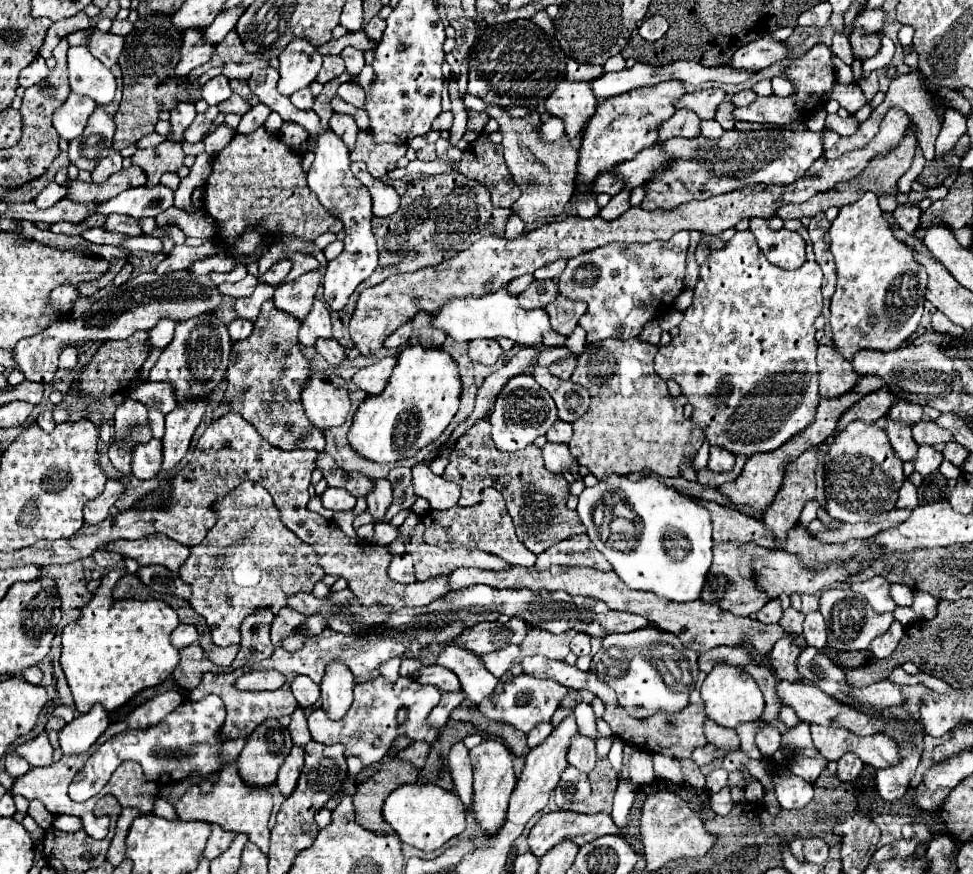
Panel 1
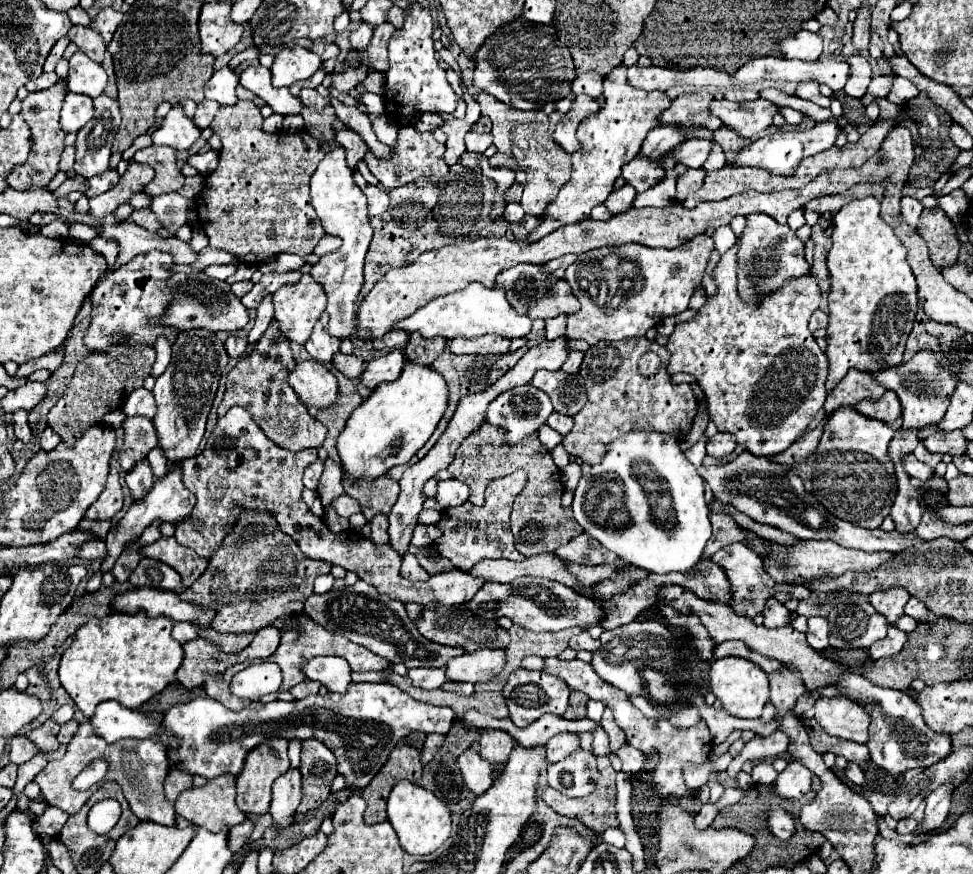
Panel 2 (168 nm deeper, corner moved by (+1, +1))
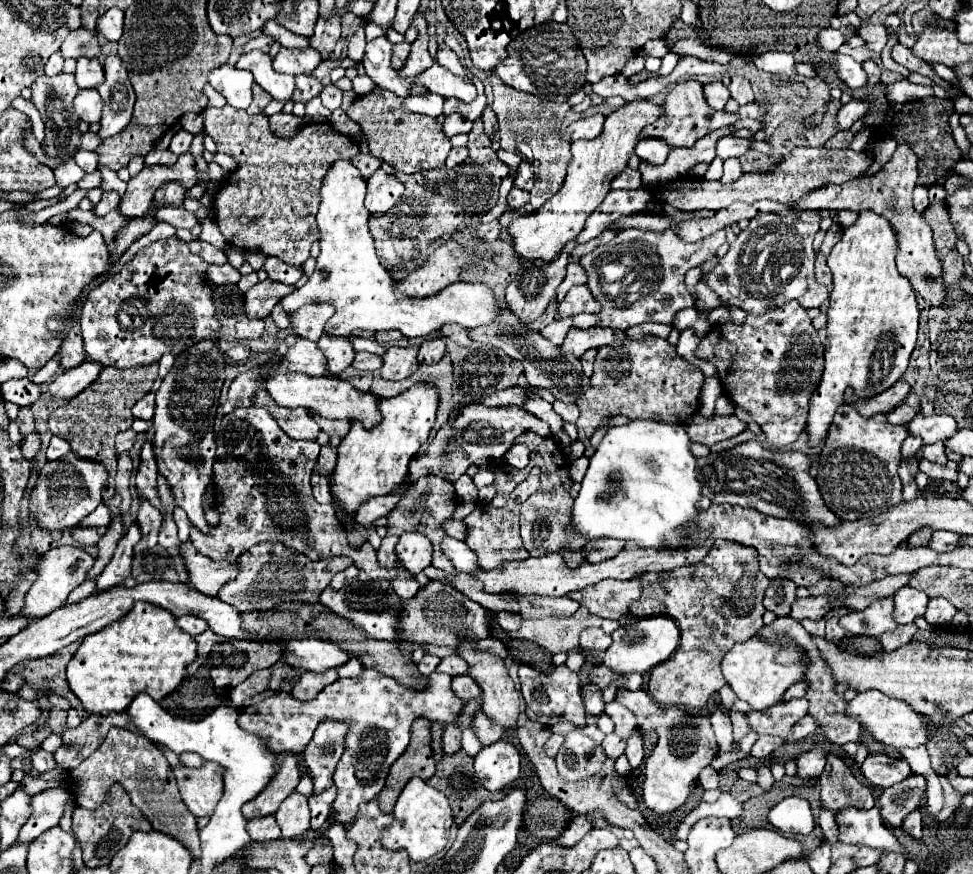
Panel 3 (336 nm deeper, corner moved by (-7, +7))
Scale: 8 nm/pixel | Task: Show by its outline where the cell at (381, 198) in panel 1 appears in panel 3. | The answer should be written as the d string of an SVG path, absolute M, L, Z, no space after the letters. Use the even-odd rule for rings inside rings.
M377 170L367 180L365 206L371 214L385 214L387 210L391 210L393 204L399 202L403 190L405 190L403 184L395 176L385 174L383 170Z

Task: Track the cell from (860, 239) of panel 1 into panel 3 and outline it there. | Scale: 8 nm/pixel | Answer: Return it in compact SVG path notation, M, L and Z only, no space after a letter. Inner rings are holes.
M869 210L859 212L857 222L845 228L843 238L829 254L833 292L827 310L825 372L809 406L807 432L811 446L817 446L827 434L833 414L845 402L843 394L847 388L853 388L857 398L869 398L893 386L907 370L917 340L919 306L909 278L895 266L895 256L895 228Z

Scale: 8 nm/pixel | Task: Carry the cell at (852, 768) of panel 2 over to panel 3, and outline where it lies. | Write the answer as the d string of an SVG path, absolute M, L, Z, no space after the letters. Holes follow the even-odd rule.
M871 754L861 764L863 776L879 788L889 788L911 774L911 768L905 760L893 760L887 754Z

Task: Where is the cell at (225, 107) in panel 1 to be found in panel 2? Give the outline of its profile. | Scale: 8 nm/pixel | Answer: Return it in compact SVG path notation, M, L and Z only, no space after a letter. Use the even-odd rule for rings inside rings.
M239 100L239 104L235 106L221 106L217 110L211 128L213 134L221 138L223 148L219 150L217 170L207 176L207 186L197 198L197 214L205 234L211 240L211 246L231 252L243 262L263 262L265 258L283 252L303 258L313 252L317 240L323 236L323 226L319 224L319 218L309 204L309 180L319 160L339 146L335 140L323 144L309 132L267 134L261 130L261 124L263 116L259 108L249 100Z

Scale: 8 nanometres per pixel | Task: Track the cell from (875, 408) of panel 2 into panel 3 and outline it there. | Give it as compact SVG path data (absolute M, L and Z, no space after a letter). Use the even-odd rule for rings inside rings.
M911 390L909 396L893 412L887 412L887 418L891 424L907 424L917 412L919 412L919 396Z

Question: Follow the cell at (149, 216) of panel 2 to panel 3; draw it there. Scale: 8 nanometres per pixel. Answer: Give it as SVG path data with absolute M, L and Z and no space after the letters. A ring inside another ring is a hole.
M165 206L165 208L159 208L155 212L155 220L157 222L167 222L175 228L193 228L197 224L197 218L195 214L187 212L183 206L181 208L171 208L171 206Z

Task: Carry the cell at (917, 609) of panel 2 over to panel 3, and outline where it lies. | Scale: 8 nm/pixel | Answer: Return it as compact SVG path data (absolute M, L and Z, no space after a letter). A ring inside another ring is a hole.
M929 598L925 620L931 626L947 626L951 624L951 618L955 616L955 606L947 602L945 598Z

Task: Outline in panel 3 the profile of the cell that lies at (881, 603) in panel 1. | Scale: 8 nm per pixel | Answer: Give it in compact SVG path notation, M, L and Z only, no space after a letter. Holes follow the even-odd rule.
M903 586L901 590L895 592L893 602L895 602L895 610L893 610L893 620L897 624L909 624L913 622L917 616L925 614L925 602L927 602L927 594L911 588L911 586Z

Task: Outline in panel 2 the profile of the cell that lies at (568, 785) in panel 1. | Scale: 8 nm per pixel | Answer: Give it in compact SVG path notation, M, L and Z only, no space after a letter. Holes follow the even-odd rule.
M587 750L573 752L565 760L547 766L549 786L563 792L565 796L589 796L595 790L597 766L595 756Z

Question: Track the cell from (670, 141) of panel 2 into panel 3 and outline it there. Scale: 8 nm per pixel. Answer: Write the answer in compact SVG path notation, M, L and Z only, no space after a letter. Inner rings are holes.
M641 138L641 142L637 144L635 154L649 164L663 164L669 150L671 148L661 138Z

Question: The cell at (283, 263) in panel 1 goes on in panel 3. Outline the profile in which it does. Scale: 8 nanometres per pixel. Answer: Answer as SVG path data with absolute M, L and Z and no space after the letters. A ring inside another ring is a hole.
M267 278L265 282L259 282L249 292L245 292L245 312L251 318L265 318L271 314L273 306L293 290L293 284L283 284Z

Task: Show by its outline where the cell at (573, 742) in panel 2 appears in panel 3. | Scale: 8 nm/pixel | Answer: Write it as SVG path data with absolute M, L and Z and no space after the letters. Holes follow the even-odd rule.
M553 734L553 736L547 740L547 744L545 744L545 752L547 752L551 758L555 758L557 752L559 752L559 748L563 746L563 742L565 742L565 738L563 738L561 734Z

